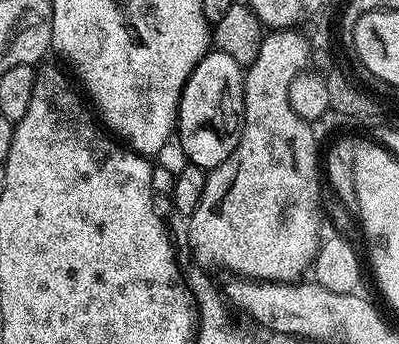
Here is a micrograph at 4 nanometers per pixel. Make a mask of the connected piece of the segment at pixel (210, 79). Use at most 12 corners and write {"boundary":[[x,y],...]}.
{"boundary":[[208,50],[179,99],[187,163],[221,165],[243,132],[243,77]]}

